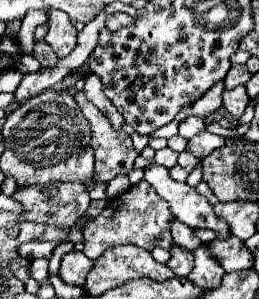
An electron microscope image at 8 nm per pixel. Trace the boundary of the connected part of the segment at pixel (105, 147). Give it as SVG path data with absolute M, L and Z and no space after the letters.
M83 90L73 98L91 128L91 144L95 150L95 178L99 182L109 182L117 174L129 174L133 170L135 158L139 156L131 142L131 136L125 130L115 130L105 114L85 98Z

